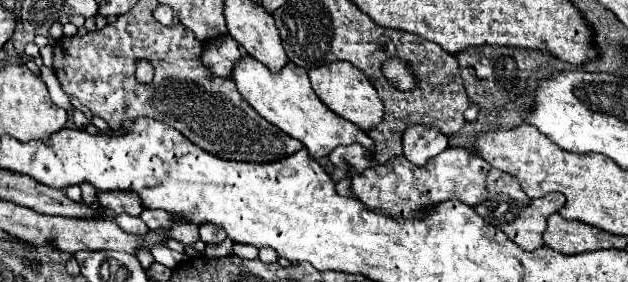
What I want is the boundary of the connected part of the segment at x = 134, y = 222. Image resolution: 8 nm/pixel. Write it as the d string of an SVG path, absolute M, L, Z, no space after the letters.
M118 214L118 216L116 216L116 224L118 224L122 230L126 230L126 234L128 234L128 230L148 230L148 226L146 226L138 216Z

